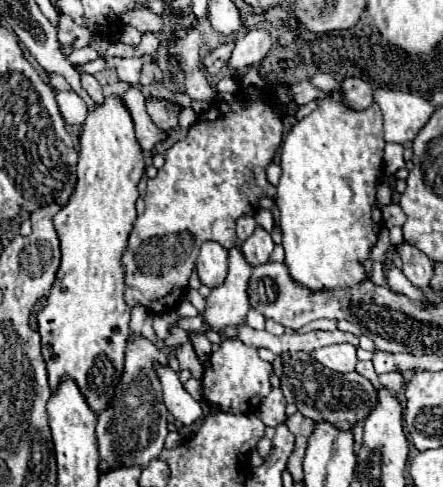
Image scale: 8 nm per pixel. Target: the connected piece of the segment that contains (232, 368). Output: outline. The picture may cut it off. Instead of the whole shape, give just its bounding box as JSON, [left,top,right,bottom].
[202,339,272,413]

